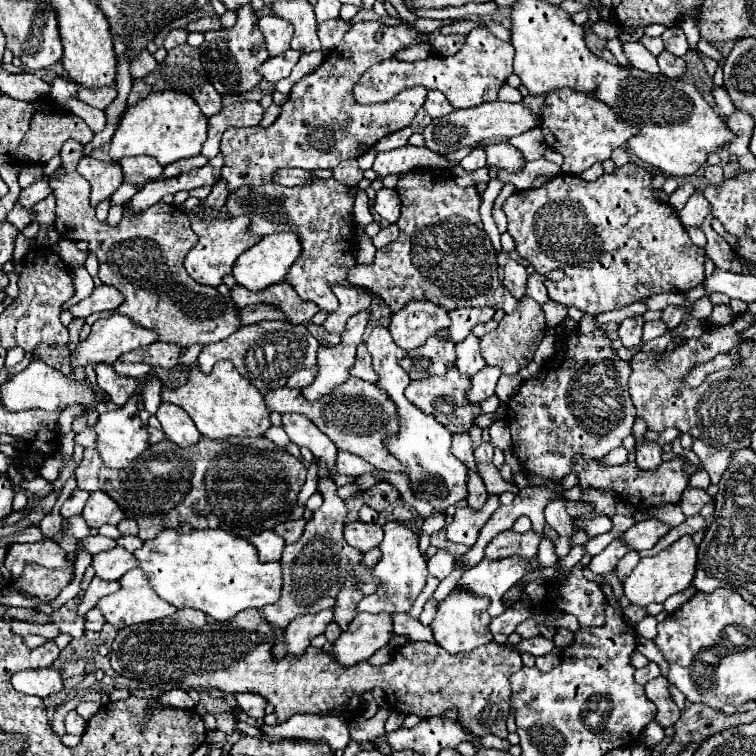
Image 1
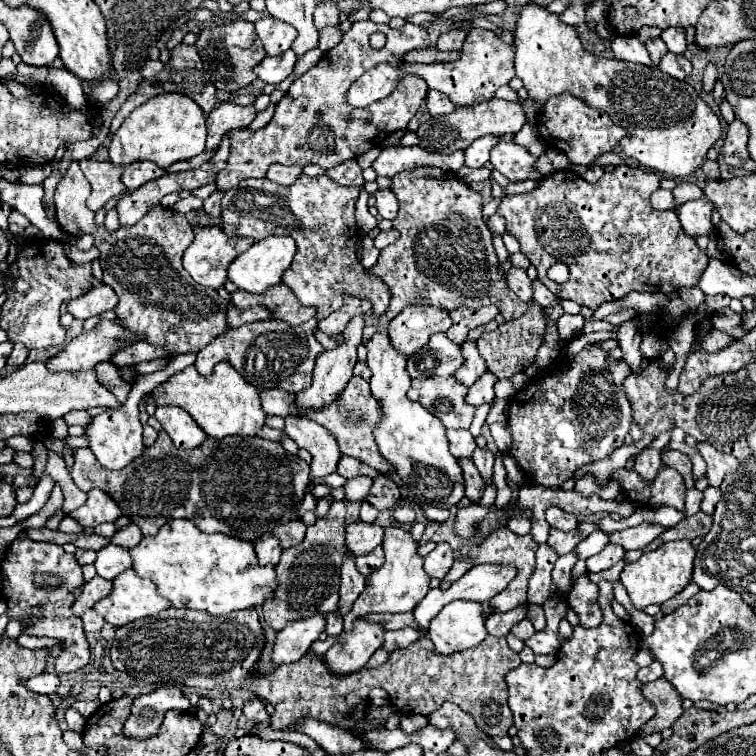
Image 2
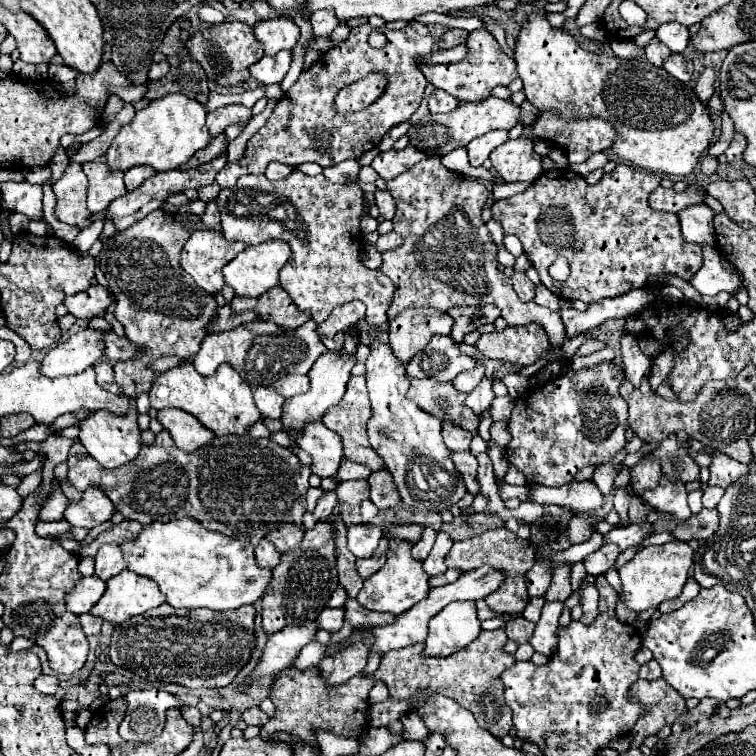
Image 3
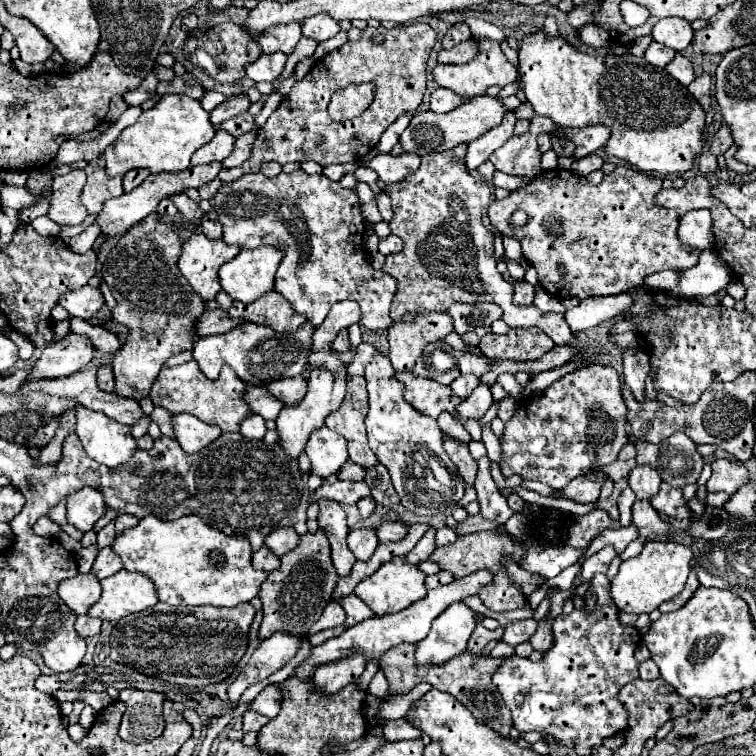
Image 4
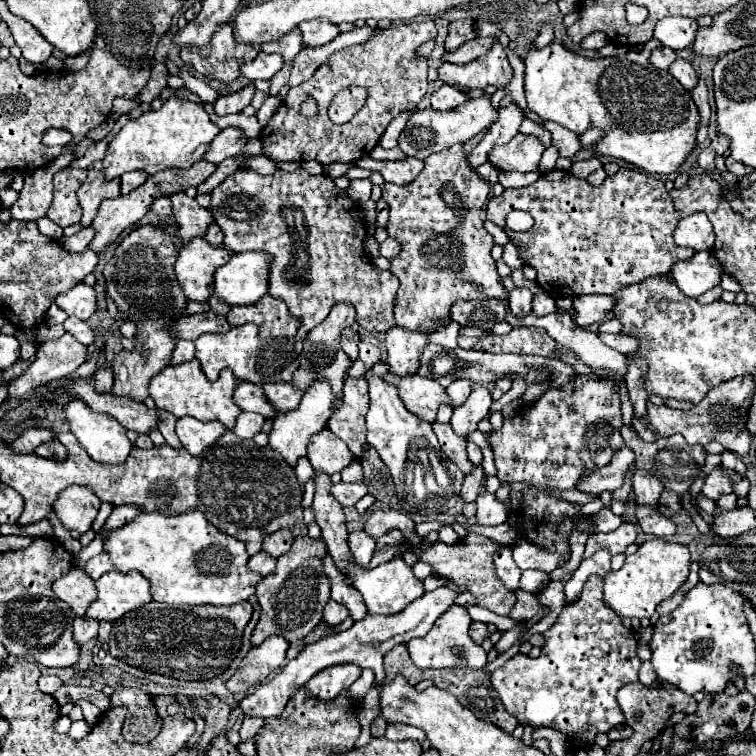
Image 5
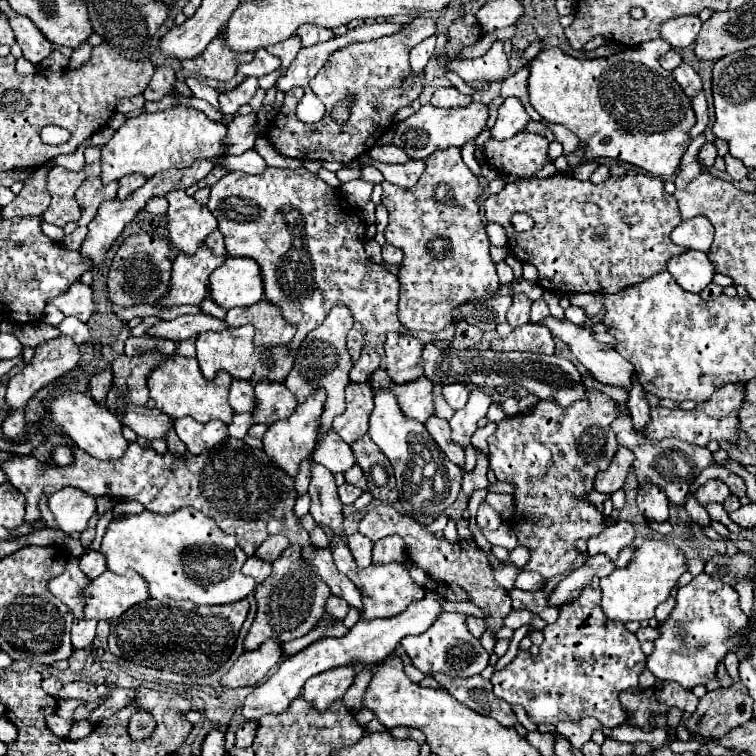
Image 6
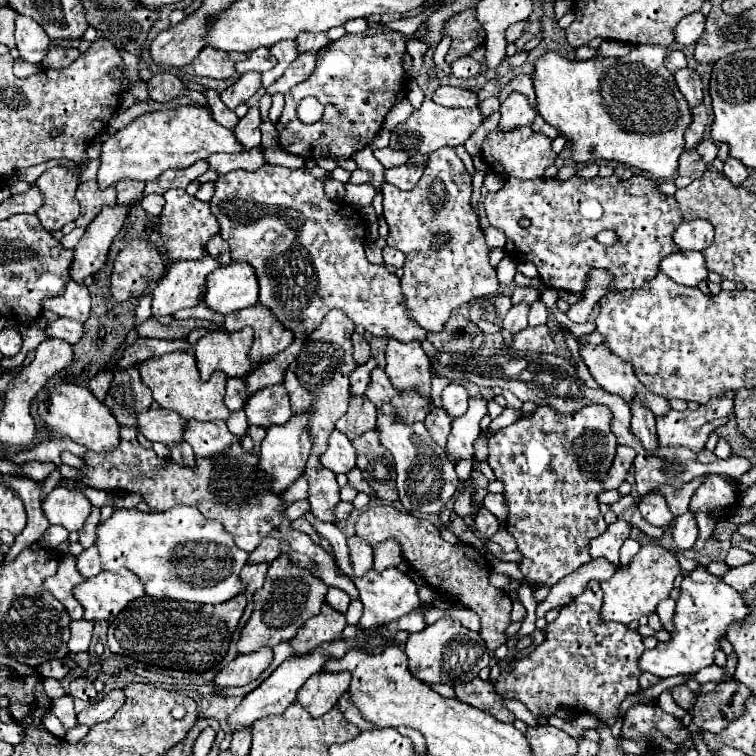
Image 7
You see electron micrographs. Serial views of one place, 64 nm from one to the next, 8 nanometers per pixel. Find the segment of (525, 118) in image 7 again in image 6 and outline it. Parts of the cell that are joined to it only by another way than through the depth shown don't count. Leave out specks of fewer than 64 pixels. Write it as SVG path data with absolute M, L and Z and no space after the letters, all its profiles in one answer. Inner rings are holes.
M514 96L506 98L504 104L498 108L498 120L492 126L492 138L506 140L516 132L524 130L528 122L530 122L530 116L524 110L520 98L514 98Z

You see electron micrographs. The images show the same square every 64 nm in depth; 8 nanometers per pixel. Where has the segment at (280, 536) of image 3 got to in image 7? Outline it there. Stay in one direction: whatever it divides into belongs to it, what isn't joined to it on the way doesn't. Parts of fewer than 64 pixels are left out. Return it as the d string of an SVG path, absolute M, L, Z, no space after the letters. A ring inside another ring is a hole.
M268 536L268 538L264 538L262 542L260 542L260 546L254 550L254 552L250 552L250 556L248 556L248 564L260 564L260 562L266 562L266 564L270 564L278 554L280 554L280 542L276 540L276 538L272 538L272 536Z

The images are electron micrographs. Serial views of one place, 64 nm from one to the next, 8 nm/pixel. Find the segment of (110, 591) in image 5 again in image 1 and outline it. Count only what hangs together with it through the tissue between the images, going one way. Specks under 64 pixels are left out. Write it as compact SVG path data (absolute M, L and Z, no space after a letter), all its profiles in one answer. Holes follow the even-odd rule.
M140 568L128 570L118 582L120 590L112 596L104 596L96 604L102 610L106 622L110 622L114 628L154 622L176 612L172 604L164 602L152 590L146 574Z

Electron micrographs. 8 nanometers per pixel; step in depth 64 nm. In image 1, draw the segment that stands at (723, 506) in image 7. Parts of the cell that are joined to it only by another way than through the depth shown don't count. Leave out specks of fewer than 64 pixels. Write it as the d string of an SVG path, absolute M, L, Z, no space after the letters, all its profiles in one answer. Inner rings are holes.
M694 440L692 450L694 450L694 454L702 460L704 470L710 474L712 484L718 484L718 480L722 478L722 474L724 474L726 468L730 466L732 452L728 452L728 450L716 450L716 448L712 448L712 446L706 446L702 440Z

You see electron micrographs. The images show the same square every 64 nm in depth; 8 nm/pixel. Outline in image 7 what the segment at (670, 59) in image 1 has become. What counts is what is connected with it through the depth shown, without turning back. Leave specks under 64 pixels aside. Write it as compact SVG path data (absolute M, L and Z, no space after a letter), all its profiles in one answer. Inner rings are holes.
M682 68L674 74L674 80L676 80L676 84L678 84L680 92L684 94L690 108L696 108L702 104L702 80L694 70Z

